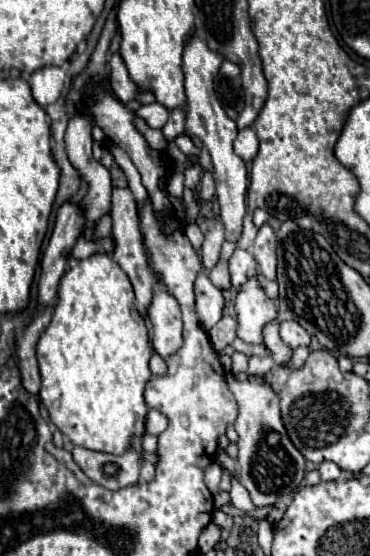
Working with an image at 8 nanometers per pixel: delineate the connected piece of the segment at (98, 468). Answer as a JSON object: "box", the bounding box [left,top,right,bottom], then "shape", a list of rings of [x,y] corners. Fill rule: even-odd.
{"box":[72,446,140,490],"shape":[[[76,446],[72,454],[74,462],[82,468],[82,472],[102,488],[120,490],[138,484],[140,460],[136,450],[128,450],[128,454],[114,456]]]}

